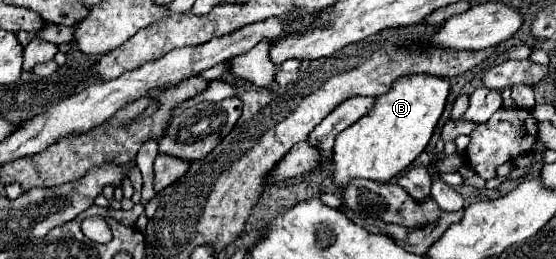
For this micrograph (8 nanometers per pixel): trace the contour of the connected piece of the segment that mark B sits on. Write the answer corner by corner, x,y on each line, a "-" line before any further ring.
425,73
399,77
385,95
375,97
375,109
337,135
333,149
333,181
339,187
349,185
351,179
385,183
409,167
413,159
427,147
445,109
449,91
451,83
445,77

